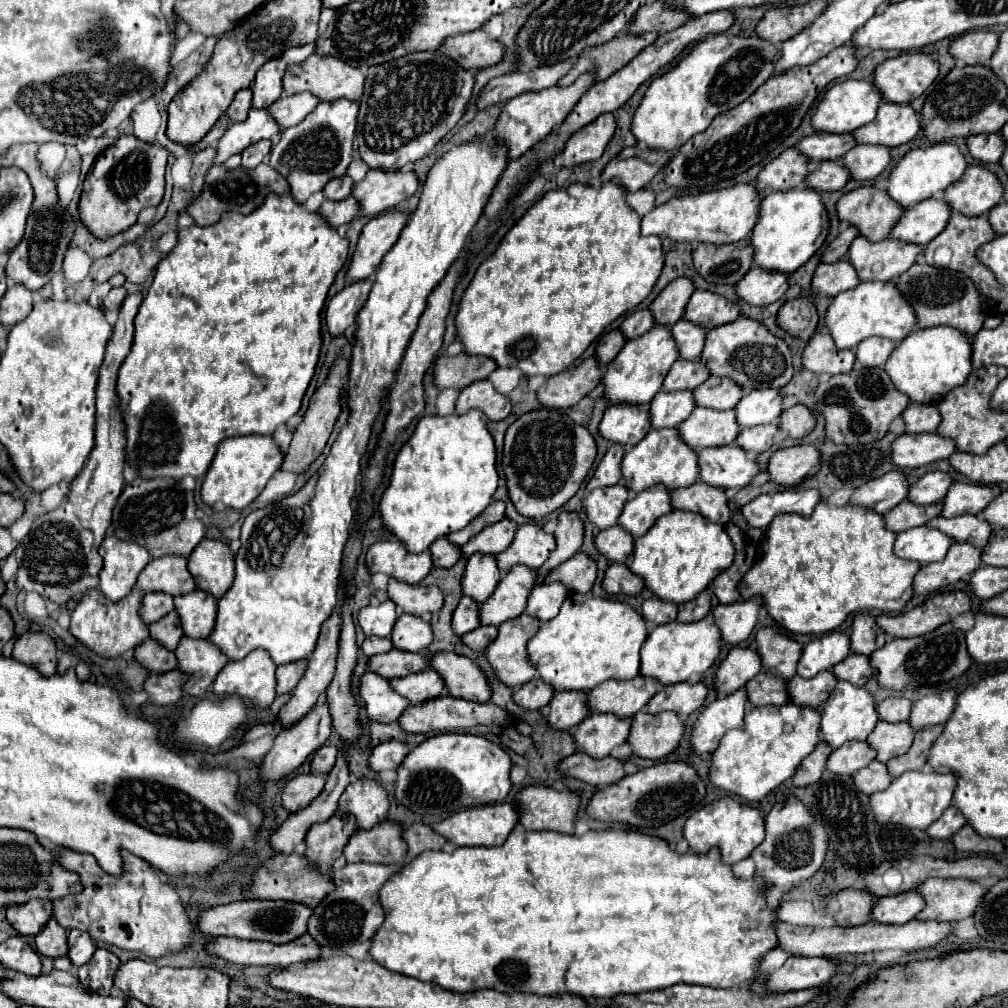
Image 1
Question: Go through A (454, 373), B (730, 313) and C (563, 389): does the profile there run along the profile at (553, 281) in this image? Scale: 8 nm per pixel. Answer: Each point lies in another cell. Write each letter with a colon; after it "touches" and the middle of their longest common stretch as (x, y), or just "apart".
A: touches (482, 355)
B: apart
C: touches (561, 371)

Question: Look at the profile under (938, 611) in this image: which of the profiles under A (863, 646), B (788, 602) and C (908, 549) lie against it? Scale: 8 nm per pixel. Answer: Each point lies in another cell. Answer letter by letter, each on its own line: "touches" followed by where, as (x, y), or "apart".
A: touches (879, 627)
B: touches (889, 612)
C: apart

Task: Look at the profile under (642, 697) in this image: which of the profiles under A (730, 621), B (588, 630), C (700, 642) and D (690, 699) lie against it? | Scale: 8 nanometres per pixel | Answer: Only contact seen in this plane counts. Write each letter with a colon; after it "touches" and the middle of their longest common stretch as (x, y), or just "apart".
A: apart
B: touches (611, 679)
C: touches (652, 678)
D: touches (651, 696)

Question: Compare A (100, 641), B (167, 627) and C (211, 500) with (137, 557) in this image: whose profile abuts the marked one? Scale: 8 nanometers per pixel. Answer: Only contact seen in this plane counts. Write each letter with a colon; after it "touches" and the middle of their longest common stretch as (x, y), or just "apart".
A: touches (110, 599)
B: apart
C: apart

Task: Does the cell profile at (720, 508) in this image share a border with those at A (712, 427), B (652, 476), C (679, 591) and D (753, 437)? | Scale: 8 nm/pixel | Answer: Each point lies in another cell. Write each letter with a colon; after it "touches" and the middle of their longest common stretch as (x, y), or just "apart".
A: apart
B: touches (686, 487)
C: touches (699, 515)
D: apart

